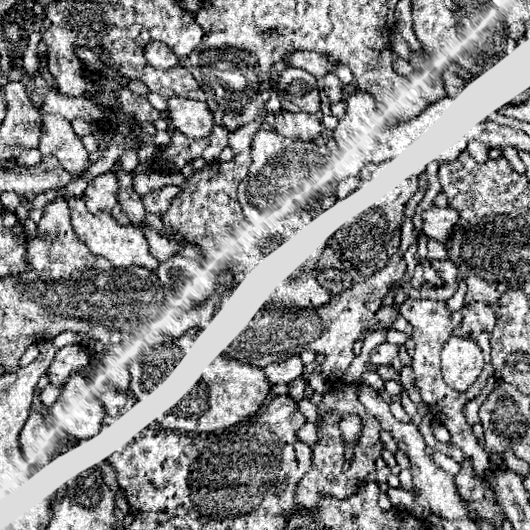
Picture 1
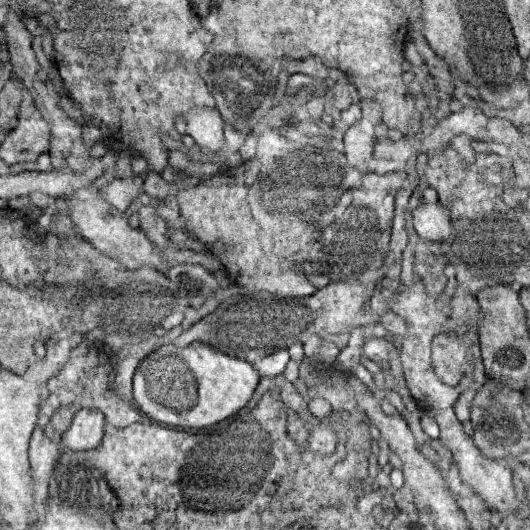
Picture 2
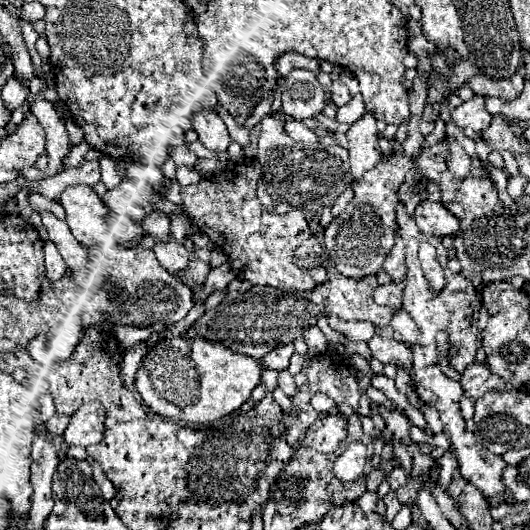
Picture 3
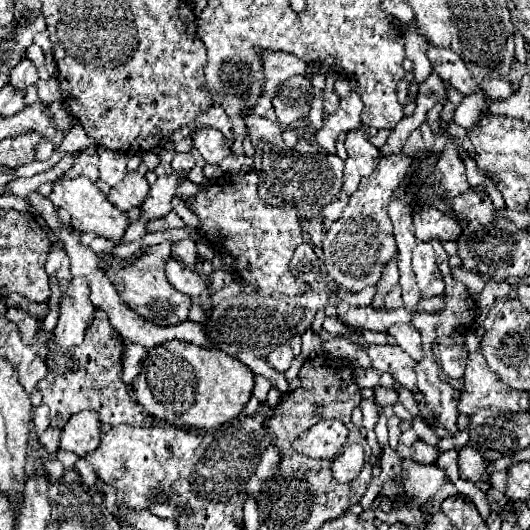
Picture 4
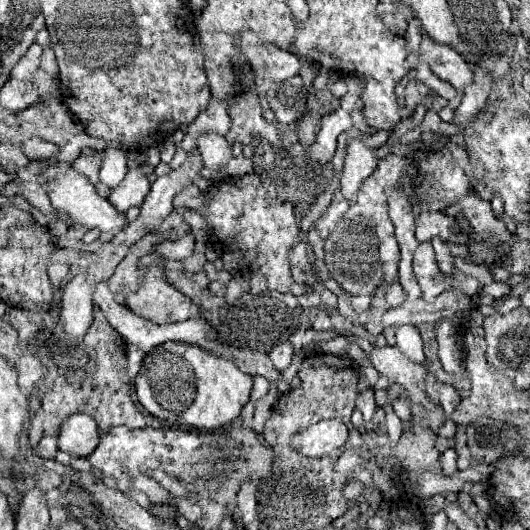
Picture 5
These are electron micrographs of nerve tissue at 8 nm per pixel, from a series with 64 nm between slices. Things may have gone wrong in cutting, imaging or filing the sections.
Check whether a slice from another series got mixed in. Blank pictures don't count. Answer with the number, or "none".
none

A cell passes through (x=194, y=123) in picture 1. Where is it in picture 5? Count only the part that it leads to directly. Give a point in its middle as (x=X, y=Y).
(x=216, y=152)

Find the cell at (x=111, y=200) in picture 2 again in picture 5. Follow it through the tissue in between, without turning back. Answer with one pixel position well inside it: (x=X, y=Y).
(x=130, y=193)

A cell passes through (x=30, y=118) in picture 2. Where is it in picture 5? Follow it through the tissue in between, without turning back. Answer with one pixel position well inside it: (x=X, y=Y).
(x=11, y=158)

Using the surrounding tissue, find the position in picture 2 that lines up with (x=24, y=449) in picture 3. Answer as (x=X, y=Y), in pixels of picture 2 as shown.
(x=22, y=454)

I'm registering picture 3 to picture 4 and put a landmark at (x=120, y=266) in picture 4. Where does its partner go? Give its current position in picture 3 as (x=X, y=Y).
(x=123, y=261)

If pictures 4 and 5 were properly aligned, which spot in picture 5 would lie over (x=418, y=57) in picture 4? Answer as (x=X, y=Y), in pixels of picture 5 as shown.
(x=418, y=57)

